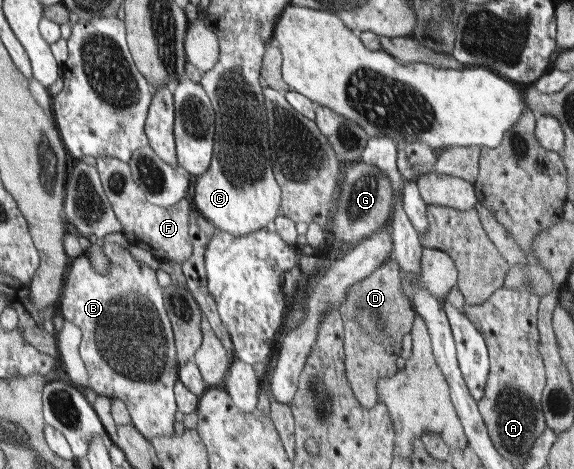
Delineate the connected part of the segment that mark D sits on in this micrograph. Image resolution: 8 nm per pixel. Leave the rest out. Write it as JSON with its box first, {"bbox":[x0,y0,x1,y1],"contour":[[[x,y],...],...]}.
{"bbox":[339,260,417,409],"contour":[[[397,260],[384,261],[370,276],[347,290],[346,300],[339,304],[345,323],[345,370],[362,406],[372,409],[378,400],[378,381],[398,371],[396,358],[402,352],[402,337],[411,332],[417,317],[412,304],[402,292],[401,268]]]}

